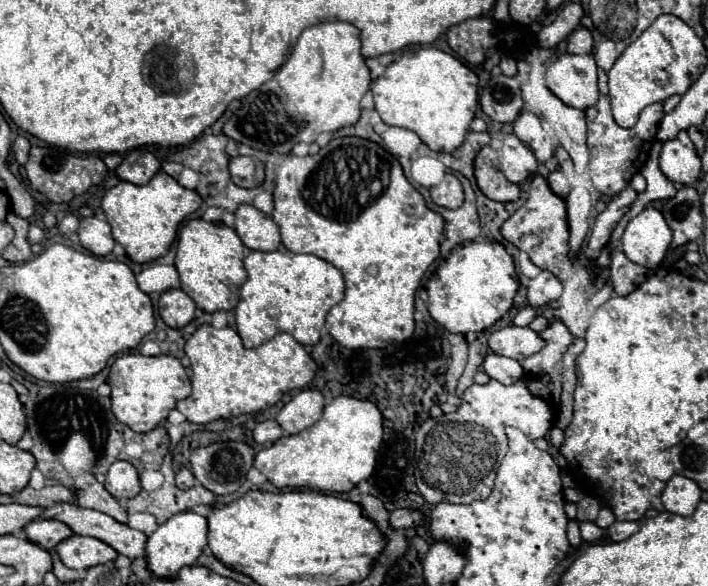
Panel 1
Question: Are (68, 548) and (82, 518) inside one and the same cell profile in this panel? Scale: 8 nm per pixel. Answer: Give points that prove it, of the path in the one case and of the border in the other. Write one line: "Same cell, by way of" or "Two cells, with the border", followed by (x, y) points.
Two cells, with the border (72, 534), (99, 539), (99, 541), (103, 541), (103, 543), (112, 547), (118, 555)

